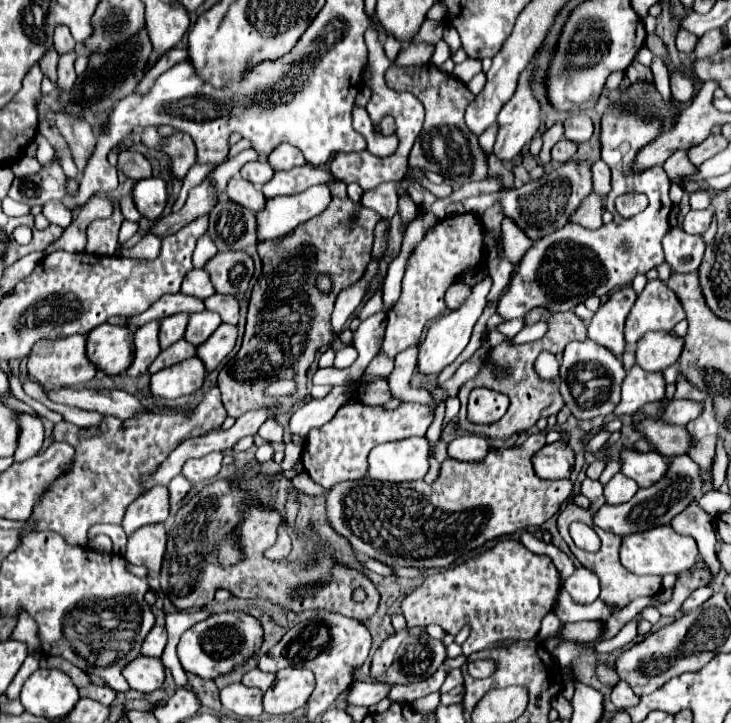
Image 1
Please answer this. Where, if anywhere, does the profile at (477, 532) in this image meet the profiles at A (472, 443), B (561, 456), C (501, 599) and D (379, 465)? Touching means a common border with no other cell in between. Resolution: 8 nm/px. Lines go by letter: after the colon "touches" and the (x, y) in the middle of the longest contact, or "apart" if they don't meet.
A: touches (469, 461)
B: touches (535, 472)
C: touches (444, 568)
D: touches (393, 482)

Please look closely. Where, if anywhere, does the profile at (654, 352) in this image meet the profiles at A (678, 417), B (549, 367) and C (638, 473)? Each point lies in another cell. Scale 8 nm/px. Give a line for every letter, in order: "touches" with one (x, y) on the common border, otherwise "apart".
A: apart
B: apart
C: apart

